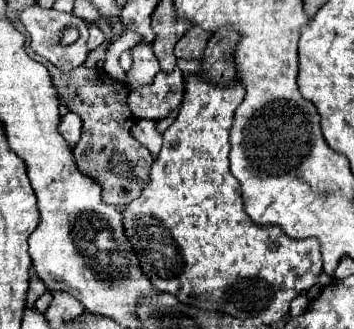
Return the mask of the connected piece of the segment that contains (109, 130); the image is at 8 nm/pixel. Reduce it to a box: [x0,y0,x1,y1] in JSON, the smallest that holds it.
[26,35,152,205]

